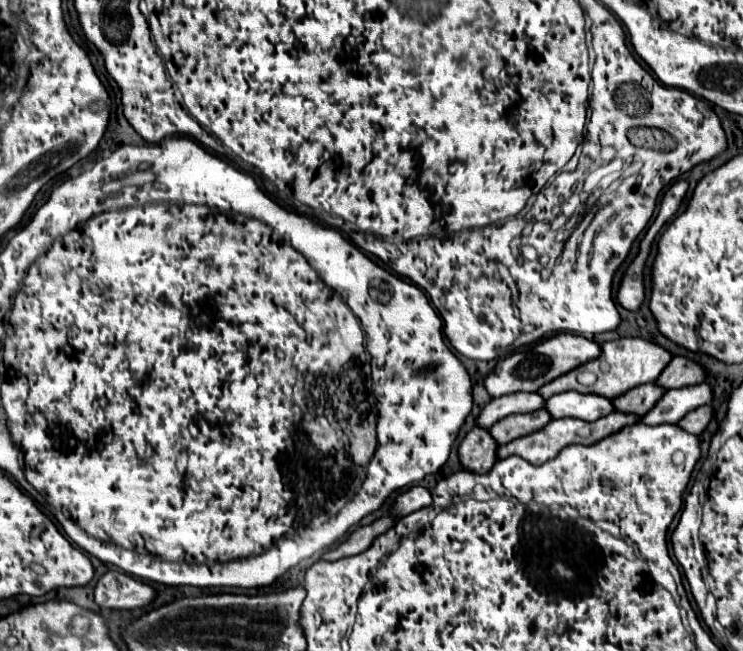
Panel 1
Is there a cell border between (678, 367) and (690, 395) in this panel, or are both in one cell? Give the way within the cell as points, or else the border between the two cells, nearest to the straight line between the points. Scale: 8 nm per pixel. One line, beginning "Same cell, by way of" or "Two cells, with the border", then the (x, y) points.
Two cells, with the border (666, 391), (677, 388), (684, 388), (685, 386), (701, 384), (701, 382), (705, 381)

